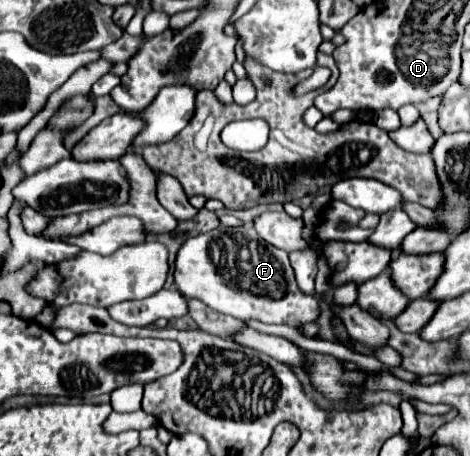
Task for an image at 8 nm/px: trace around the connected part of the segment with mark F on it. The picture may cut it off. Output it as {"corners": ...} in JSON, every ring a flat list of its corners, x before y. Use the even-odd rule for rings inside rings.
{"corners":[[253,226,203,232,189,238,175,260,175,284,187,298,197,298,209,308,237,320,261,320,267,324,301,326,319,316,319,302,313,294,299,290,287,252,265,244]]}

